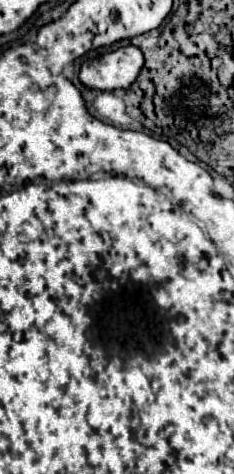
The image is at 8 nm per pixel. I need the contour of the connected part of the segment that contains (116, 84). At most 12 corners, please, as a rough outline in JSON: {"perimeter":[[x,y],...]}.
{"perimeter":[[128,45],[80,69],[98,91],[128,89],[144,65]]}

